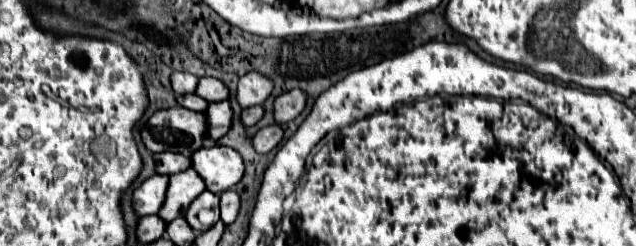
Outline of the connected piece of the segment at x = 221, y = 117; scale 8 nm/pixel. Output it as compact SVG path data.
M219 101L219 103L209 103L205 117L207 117L207 141L217 141L223 137L231 125L231 105L229 101Z

